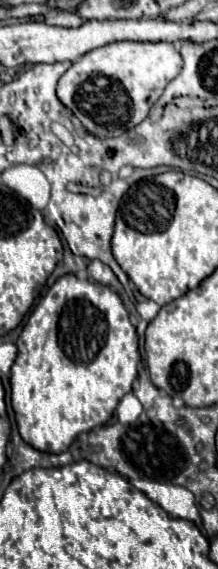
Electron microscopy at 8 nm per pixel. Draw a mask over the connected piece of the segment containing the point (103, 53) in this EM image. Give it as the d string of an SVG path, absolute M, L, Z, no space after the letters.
M108 43L72 63L60 77L56 95L90 135L98 139L118 137L146 119L150 107L180 69L182 57L172 43Z

